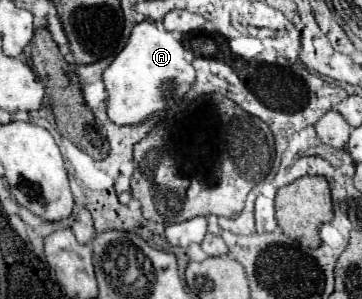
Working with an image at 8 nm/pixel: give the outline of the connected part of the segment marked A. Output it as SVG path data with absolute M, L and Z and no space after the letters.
M154 21L138 23L126 47L116 55L112 65L104 71L104 85L108 91L108 117L116 125L142 123L154 111L166 111L178 103L194 85L196 71L184 59L182 43Z

